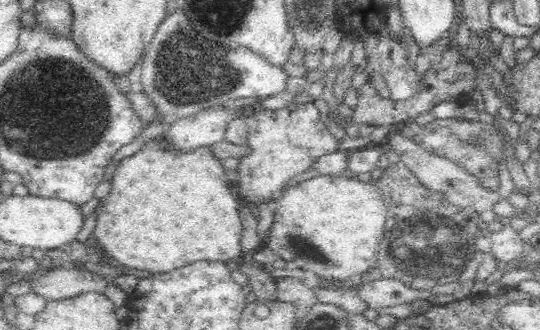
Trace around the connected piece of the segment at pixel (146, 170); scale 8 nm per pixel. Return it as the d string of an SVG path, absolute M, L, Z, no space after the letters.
M159 135L147 139L137 153L117 161L112 170L111 193L93 210L97 217L93 233L105 252L121 266L154 274L199 261L238 261L247 255L241 246L242 222L237 211L242 202L224 175L222 160L213 154L210 146L179 150Z

